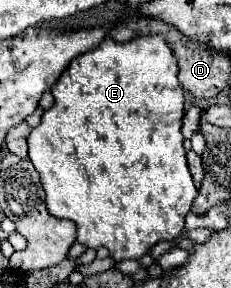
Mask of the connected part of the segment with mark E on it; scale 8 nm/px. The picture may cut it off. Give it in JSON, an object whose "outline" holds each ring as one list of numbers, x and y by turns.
{"outline":[[138,36,138,38,132,38,126,44,118,44,110,38,106,38,106,40,102,40,102,44,98,48,74,58,70,62,70,66,62,72,62,76,58,78,58,82,52,88,54,106,44,112,40,126,36,126,28,136,28,156,34,164,34,168,40,174,42,188,46,192,48,212,56,218,72,220,78,226,76,240,82,246,86,246,86,248,100,248,100,246,108,248,110,258,114,260,114,264,118,264,122,260,128,260,128,258,142,258,160,240,174,240,174,238,185,237,197,240,197,243,203,243,208,241,215,233,213,229,209,228,196,229,190,232,184,230,184,216,190,212,190,206,192,206,198,190,194,186,192,174,190,174,188,164,186,164,186,150,182,146,182,140,178,140,178,138,182,138,180,126,182,126,182,114,184,114,184,90,182,90,176,74,178,74,176,58,174,58,172,50,168,48,168,44,164,42,162,36]]}

